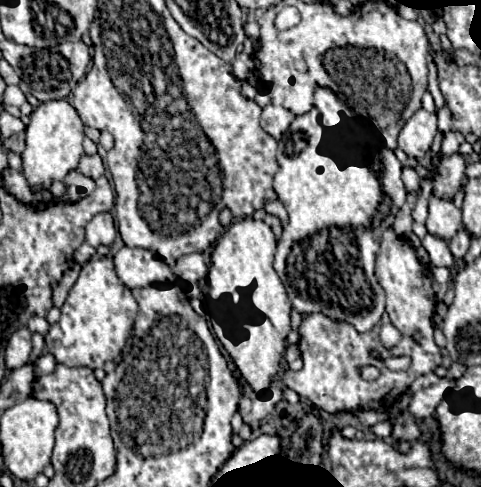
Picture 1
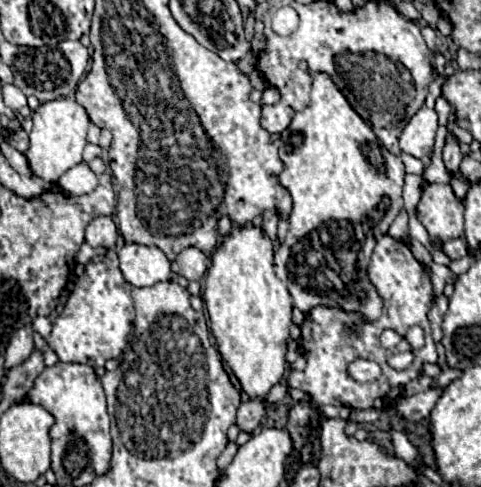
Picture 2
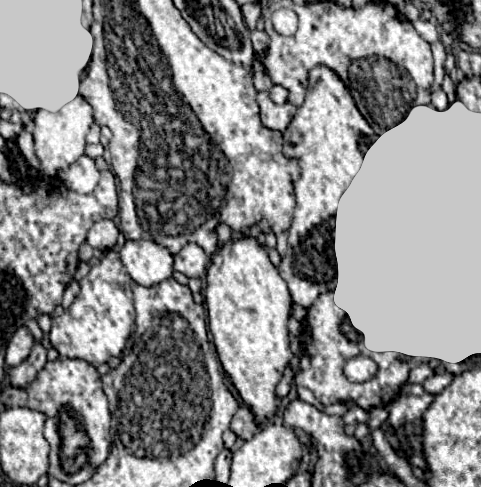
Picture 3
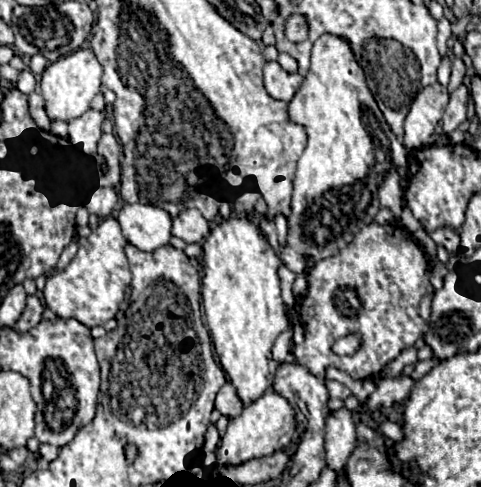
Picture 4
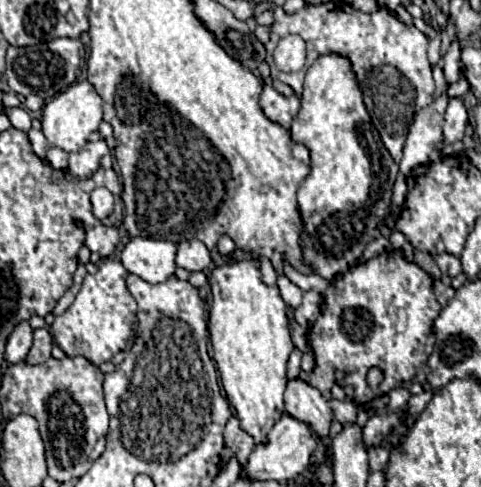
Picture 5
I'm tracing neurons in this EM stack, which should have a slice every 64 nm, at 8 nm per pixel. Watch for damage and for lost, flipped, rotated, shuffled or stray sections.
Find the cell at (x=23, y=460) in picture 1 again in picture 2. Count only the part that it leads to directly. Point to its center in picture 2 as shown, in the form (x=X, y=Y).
(x=24, y=447)

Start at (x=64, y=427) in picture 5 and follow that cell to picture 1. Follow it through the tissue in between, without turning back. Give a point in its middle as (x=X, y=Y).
(x=84, y=455)

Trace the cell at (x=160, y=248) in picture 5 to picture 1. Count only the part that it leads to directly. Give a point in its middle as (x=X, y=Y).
(x=138, y=268)

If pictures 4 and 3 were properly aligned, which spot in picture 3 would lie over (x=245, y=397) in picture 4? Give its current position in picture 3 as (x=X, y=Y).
(x=256, y=426)

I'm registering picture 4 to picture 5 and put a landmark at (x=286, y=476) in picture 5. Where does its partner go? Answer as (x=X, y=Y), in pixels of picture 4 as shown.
(x=273, y=448)

